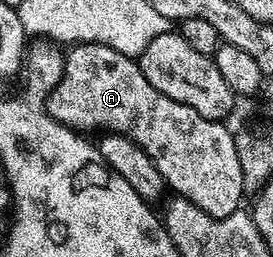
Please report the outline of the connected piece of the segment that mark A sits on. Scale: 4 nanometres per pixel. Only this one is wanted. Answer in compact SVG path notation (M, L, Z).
M78 43L68 48L65 55L65 68L63 69L63 77L55 85L55 89L48 92L44 110L47 112L48 118L59 121L65 127L74 129L85 129L81 127L105 127L106 132L115 135L126 135L129 139L134 139L147 153L147 157L151 157L151 161L155 165L155 169L159 169L159 173L163 177L166 188L176 193L180 198L186 199L194 203L199 209L203 209L203 213L207 213L216 219L227 217L231 213L235 213L242 206L241 195L246 194L243 185L243 169L239 169L239 153L235 153L235 141L233 140L234 132L228 131L224 126L224 122L216 119L208 119L207 117L199 117L199 113L195 113L195 109L191 109L187 105L183 105L179 101L171 101L171 97L167 97L163 93L159 93L159 89L155 89L147 81L147 77L143 77L141 72L141 64L134 56L124 55L115 49L111 49L102 43Z

